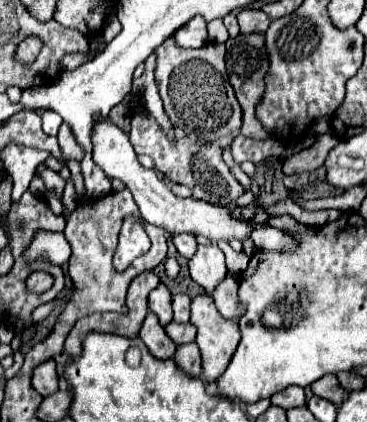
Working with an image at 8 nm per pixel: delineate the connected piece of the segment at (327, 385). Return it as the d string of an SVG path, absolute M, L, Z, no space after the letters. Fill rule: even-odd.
M336 375L320 377L318 381L312 383L312 391L314 391L314 395L318 395L322 399L328 399L334 405L340 405L344 401L344 395L346 395L346 391L340 387L340 381L338 381Z

